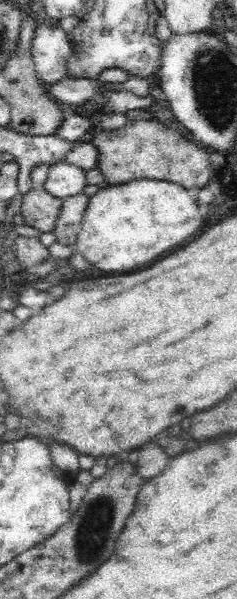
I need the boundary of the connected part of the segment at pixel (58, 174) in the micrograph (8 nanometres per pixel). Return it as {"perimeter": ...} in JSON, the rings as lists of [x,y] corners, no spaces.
{"perimeter":[[[66,162],[55,164],[42,180],[43,188],[56,198],[68,198],[86,188],[86,169]]]}

